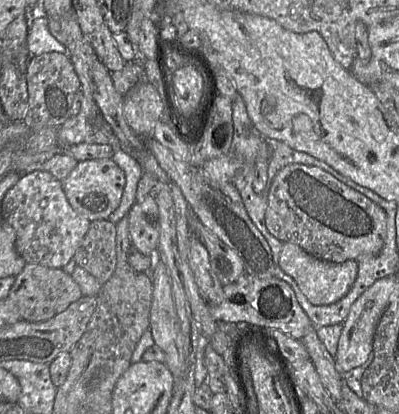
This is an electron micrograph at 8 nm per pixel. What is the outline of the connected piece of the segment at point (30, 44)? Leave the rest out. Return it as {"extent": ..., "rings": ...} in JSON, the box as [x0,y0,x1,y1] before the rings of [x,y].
{"extent":[27,16,68,56],"rings":[[[37,16],[30,20],[27,35],[27,48],[31,56],[56,52],[68,54],[68,49],[50,32],[47,16]]]}

